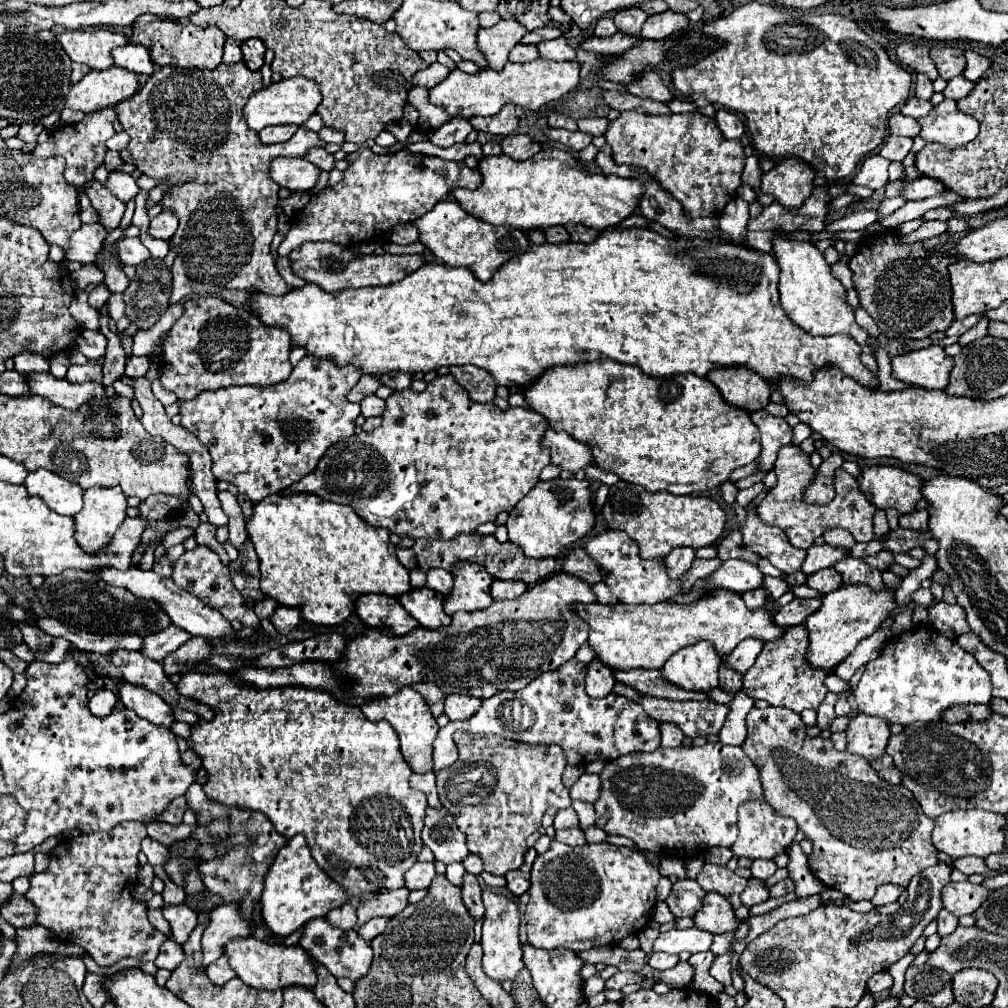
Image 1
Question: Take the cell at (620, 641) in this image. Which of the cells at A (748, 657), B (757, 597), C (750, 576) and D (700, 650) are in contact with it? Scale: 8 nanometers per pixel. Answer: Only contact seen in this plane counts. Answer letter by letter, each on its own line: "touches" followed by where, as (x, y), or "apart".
A: touches (743, 640)
B: touches (747, 606)
C: touches (719, 590)
D: touches (693, 644)

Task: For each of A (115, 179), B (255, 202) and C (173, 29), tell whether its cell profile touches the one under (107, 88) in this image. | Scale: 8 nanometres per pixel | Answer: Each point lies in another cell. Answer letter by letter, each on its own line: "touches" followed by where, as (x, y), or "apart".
A: apart
B: touches (128, 98)
C: apart

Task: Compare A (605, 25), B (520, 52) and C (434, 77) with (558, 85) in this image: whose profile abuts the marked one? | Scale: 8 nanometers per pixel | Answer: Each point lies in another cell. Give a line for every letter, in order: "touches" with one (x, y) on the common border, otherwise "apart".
A: apart
B: touches (523, 62)
C: touches (442, 81)

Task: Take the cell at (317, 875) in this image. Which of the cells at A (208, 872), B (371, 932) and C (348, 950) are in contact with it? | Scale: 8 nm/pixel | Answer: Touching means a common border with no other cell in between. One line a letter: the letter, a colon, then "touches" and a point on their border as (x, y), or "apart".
A: touches (268, 870)
B: apart
C: touches (313, 918)

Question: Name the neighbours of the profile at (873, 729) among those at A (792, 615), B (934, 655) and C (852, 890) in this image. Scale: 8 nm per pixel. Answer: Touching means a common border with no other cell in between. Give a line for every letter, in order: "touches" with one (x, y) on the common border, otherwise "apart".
A: apart
B: touches (875, 716)
C: touches (857, 754)

